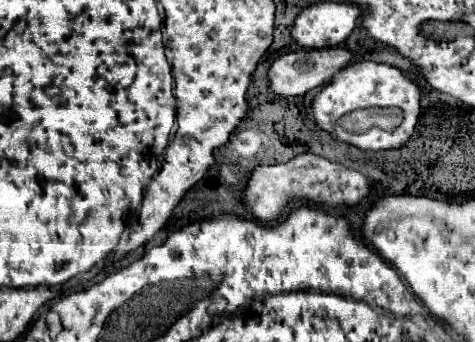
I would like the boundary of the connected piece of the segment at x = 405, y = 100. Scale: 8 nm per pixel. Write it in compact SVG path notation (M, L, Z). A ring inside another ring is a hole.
M356 62L350 64L348 68L336 72L332 80L312 98L312 112L314 112L314 122L318 128L326 130L332 134L332 138L352 144L362 152L376 152L376 150L394 150L402 148L408 138L414 132L416 118L420 116L420 88L410 82L398 68L388 66L388 64L376 64L376 62ZM370 106L396 106L404 112L402 124L392 130L392 132L368 132L368 134L350 134L338 126L338 120L356 108L370 108ZM336 134L336 136L334 136Z

